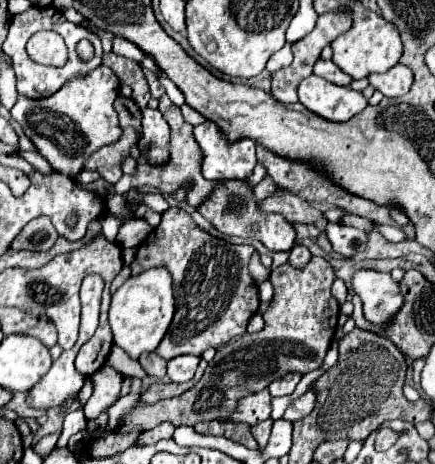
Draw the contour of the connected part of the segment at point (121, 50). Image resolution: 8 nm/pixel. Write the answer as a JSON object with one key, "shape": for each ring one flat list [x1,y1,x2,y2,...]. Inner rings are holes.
{"shape":[[114,37,114,41,112,41,112,51,118,53,118,55,122,55,122,57,130,57,130,59,134,59,134,61,142,61,142,59,146,57,146,55,142,55,142,51,134,49,134,45,130,45,130,41,120,39,120,37]]}

